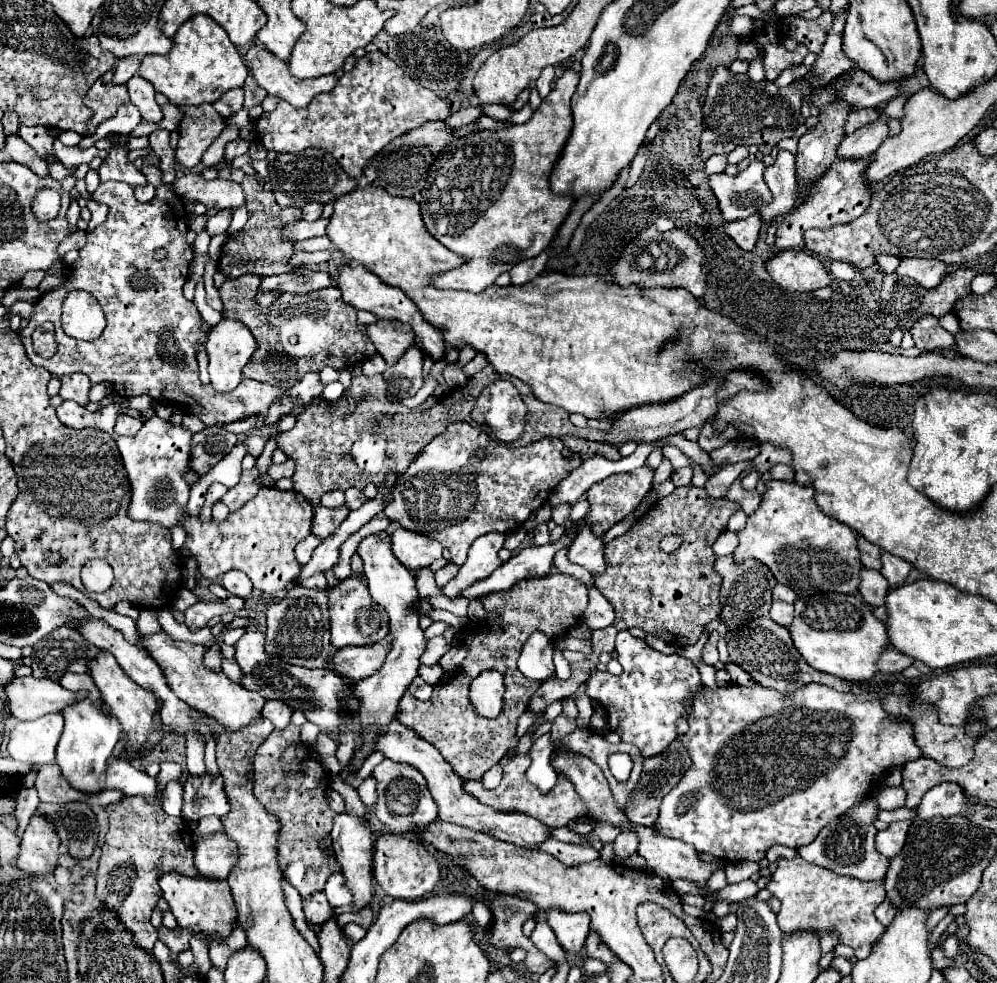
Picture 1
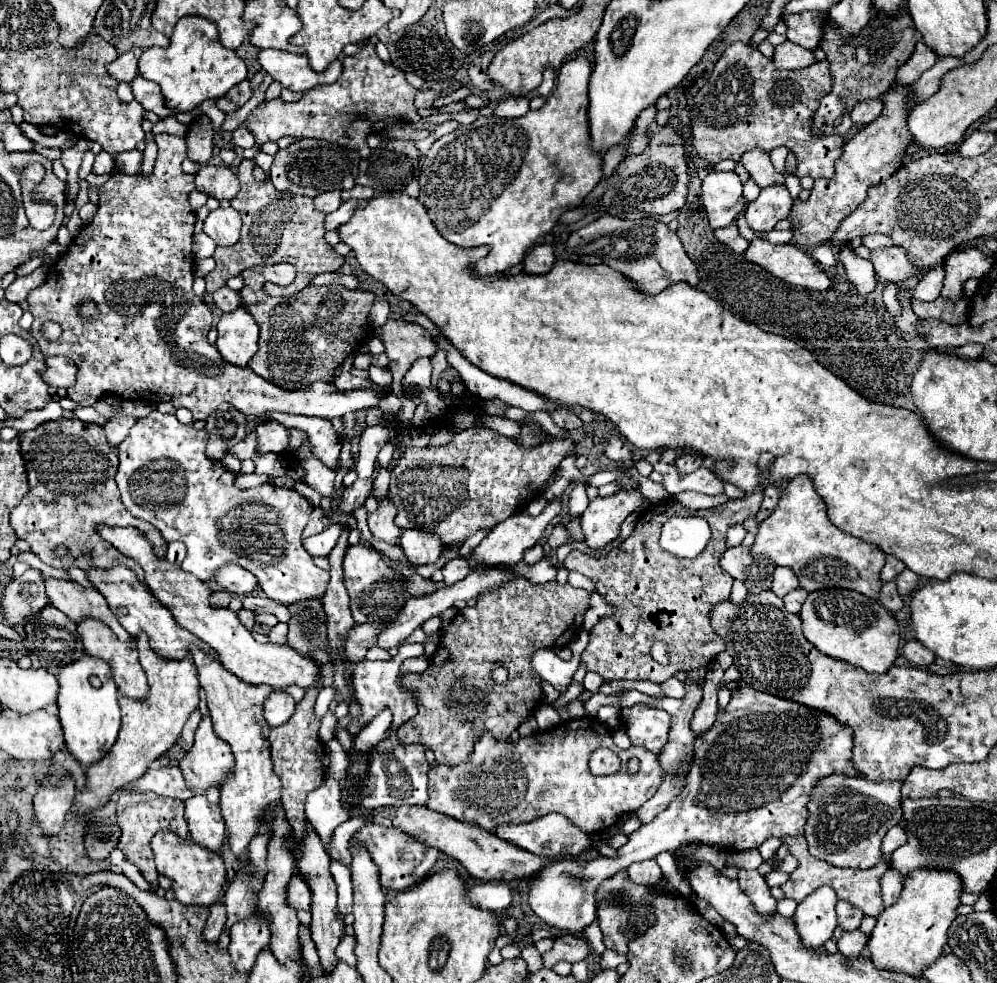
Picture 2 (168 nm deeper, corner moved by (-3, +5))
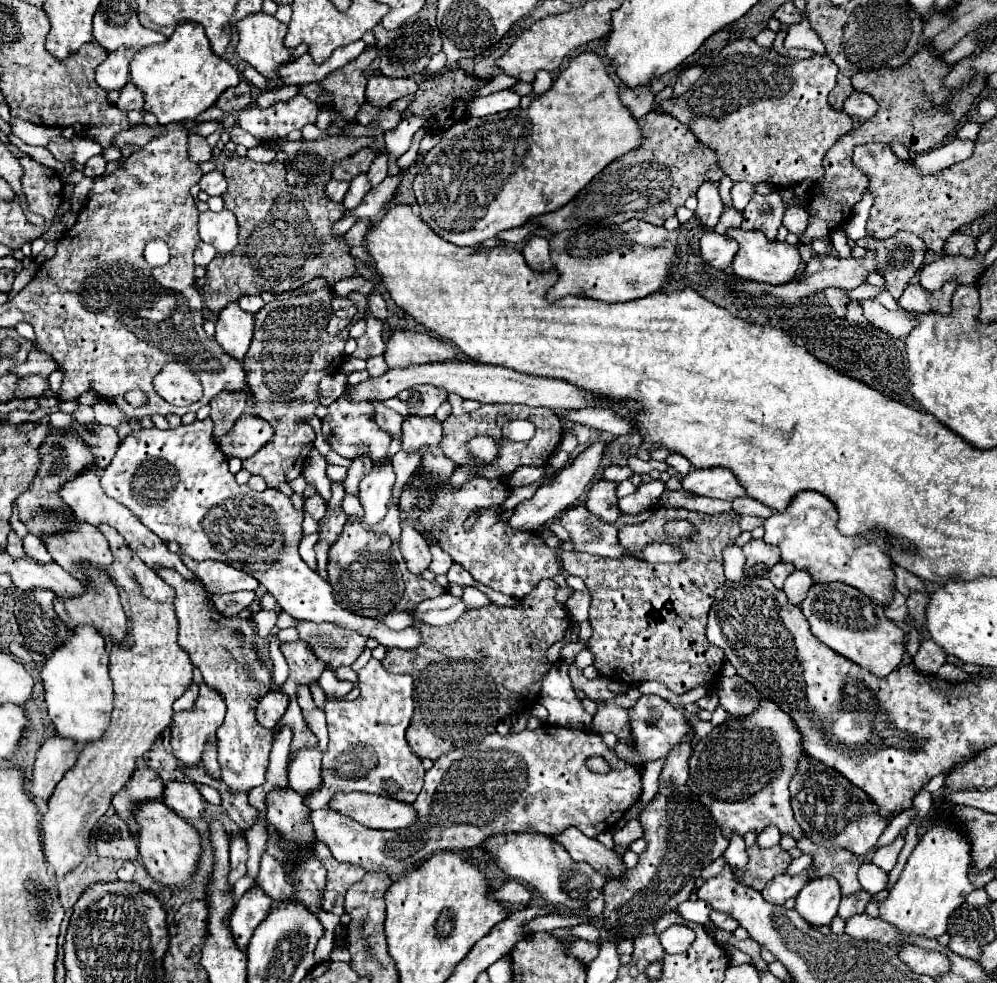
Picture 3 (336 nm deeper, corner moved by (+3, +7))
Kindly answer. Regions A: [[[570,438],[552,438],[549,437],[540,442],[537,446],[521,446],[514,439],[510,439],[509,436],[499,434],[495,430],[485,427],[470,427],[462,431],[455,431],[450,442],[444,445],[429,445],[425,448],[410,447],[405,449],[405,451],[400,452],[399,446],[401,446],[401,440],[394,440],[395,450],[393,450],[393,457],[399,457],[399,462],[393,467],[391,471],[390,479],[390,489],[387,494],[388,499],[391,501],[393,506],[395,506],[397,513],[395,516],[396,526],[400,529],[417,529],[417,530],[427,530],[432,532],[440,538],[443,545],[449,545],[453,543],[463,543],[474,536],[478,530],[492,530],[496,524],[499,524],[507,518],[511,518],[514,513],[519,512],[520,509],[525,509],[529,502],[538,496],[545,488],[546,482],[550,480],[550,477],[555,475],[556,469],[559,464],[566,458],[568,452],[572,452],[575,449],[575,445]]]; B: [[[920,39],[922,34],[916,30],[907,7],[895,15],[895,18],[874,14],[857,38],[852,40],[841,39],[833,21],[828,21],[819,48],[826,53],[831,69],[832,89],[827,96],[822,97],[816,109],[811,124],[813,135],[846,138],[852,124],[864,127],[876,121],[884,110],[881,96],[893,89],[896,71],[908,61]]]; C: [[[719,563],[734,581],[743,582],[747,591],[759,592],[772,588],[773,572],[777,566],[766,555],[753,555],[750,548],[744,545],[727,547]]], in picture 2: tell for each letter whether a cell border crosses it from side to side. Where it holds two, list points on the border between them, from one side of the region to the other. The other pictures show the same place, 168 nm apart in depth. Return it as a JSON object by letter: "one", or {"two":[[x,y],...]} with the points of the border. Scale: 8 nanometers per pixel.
{"A":"one","B":{"two":[[880,99],[870,98],[861,100],[849,112],[849,117],[853,123]]},"C":"one"}

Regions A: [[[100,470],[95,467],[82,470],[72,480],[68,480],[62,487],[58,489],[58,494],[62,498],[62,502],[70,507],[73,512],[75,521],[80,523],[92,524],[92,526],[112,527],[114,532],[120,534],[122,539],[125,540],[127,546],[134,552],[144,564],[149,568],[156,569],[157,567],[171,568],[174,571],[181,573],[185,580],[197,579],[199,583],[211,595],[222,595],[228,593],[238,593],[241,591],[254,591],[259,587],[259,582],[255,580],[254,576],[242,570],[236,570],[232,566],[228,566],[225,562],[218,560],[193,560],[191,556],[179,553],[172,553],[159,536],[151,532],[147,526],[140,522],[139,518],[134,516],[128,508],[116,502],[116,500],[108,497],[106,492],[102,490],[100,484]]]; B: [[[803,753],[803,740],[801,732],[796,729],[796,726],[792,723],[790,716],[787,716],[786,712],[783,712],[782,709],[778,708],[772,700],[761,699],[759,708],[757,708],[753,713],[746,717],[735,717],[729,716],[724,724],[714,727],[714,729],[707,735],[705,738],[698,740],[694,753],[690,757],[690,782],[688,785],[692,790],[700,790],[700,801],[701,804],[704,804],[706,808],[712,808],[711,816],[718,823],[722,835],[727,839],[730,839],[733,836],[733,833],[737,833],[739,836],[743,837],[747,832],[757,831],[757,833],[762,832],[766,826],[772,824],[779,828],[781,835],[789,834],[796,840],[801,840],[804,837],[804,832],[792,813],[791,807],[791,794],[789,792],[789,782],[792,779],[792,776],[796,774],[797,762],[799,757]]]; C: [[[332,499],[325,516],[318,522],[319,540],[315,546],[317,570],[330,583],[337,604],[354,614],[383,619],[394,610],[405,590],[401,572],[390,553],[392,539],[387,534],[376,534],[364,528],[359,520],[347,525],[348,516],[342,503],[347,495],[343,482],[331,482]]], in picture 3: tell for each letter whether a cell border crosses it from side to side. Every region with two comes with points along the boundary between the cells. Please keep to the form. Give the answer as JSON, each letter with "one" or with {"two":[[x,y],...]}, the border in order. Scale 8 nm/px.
{"A":{"two":[[179,553],[181,561],[196,578]]},"B":"one","C":{"two":[[346,525],[341,529],[327,552],[326,573],[328,580]]}}

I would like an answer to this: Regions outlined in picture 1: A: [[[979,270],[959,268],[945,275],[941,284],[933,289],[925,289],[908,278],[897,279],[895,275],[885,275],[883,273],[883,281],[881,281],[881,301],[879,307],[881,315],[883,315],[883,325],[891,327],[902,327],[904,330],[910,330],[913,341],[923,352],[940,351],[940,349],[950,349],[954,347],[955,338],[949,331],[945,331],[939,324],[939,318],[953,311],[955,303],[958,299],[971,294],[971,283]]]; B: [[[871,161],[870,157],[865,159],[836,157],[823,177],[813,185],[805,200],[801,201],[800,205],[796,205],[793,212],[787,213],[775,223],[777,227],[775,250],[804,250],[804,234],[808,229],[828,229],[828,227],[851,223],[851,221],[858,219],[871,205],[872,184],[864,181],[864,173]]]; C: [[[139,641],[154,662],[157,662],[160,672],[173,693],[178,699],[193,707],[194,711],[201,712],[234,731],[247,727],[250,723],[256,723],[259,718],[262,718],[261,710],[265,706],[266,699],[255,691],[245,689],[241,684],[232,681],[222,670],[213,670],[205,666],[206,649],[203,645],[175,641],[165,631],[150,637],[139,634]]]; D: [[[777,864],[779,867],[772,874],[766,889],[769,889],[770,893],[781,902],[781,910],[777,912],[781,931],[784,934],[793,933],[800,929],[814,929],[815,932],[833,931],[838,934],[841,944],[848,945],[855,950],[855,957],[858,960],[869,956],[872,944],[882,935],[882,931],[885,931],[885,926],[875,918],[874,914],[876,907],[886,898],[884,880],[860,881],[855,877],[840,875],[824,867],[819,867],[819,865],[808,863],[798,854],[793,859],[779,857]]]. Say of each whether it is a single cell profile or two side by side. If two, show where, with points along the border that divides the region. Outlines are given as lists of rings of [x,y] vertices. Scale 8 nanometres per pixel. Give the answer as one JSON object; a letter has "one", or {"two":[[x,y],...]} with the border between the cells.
{"A":{"two":[[938,318],[933,314],[923,314],[910,329]]},"B":"one","C":"one","D":"one"}

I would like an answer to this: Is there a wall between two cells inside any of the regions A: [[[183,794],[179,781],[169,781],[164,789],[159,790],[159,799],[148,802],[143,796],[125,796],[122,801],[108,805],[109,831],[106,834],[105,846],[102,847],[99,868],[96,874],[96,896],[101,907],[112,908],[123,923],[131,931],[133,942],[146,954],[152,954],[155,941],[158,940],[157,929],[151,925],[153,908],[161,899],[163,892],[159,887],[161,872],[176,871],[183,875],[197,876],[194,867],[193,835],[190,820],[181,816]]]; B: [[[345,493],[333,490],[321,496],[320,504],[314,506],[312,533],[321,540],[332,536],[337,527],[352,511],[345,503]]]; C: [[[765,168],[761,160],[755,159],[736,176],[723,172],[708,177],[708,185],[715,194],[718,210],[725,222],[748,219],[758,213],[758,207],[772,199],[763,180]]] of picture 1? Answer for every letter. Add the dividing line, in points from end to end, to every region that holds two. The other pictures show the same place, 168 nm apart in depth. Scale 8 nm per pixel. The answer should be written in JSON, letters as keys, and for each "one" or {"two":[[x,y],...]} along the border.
{"A":{"two":[[158,800],[160,807],[165,812],[170,815],[180,816]]},"B":{"two":[[319,504],[329,507],[345,505]]},"C":"one"}

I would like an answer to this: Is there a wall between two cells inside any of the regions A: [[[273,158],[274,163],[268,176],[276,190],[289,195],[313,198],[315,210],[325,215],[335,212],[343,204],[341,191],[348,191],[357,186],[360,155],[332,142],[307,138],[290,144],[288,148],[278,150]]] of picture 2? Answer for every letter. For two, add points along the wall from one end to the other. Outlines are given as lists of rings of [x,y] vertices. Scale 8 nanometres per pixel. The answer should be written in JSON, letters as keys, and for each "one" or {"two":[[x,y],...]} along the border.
{"A":{"two":[[341,190],[330,189],[323,191],[313,198]]}}

